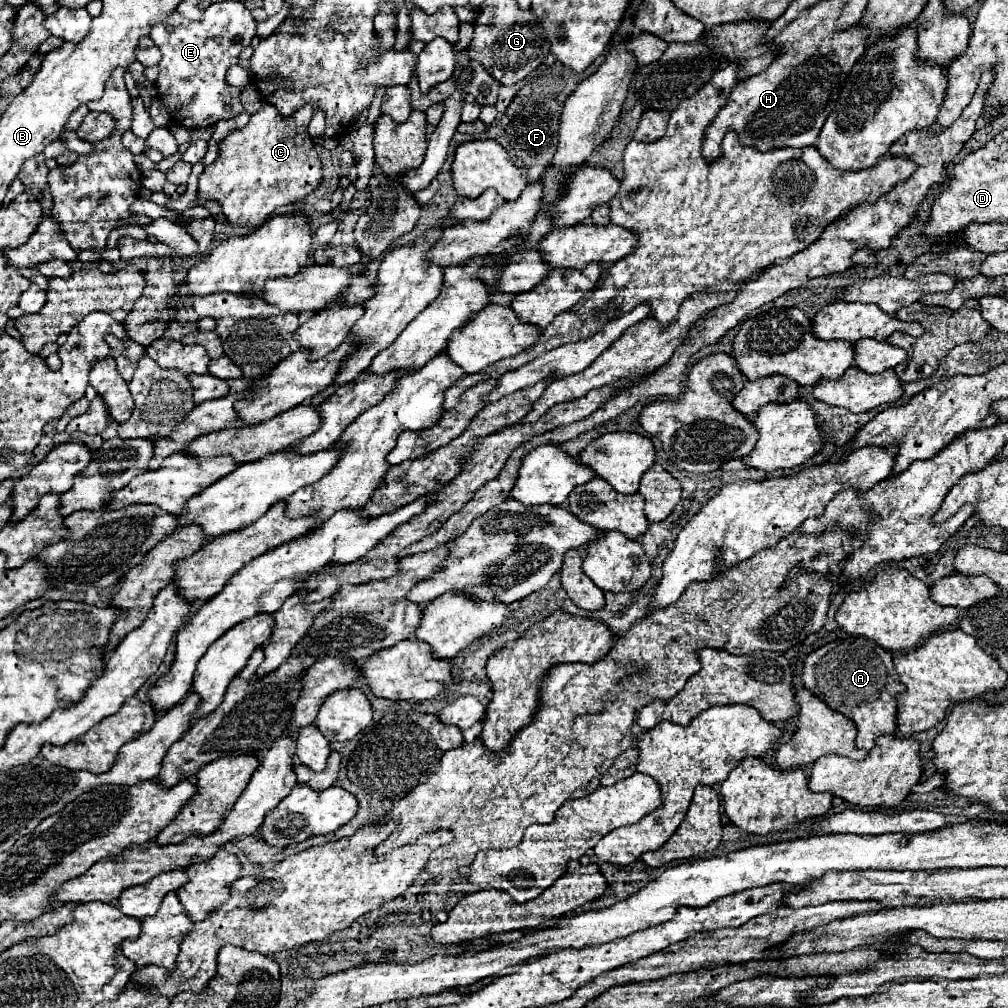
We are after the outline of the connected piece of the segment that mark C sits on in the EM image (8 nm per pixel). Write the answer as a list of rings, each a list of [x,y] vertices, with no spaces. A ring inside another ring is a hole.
[[[262,105],[248,121],[246,127],[240,131],[232,131],[224,141],[222,141],[222,151],[218,159],[212,165],[206,165],[204,173],[200,175],[198,181],[198,199],[194,205],[204,205],[206,201],[218,201],[222,207],[222,215],[226,221],[234,227],[258,227],[260,223],[266,221],[278,207],[290,205],[308,193],[312,193],[320,181],[324,179],[322,165],[318,159],[318,153],[314,149],[314,143],[308,135],[308,123],[312,119],[312,107],[306,105],[304,109],[298,109],[292,117],[280,117],[276,113],[274,105]]]

